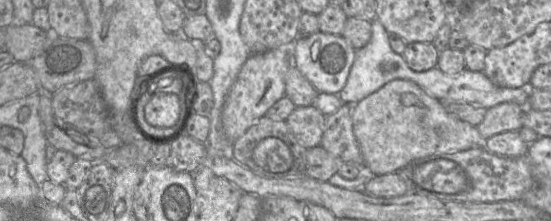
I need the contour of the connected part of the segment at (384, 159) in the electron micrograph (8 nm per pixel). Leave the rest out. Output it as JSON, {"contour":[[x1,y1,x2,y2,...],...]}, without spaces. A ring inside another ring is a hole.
{"contour":[[395,79,351,107,353,132,369,175,399,171,410,162,434,154,453,153,483,145,477,127,448,113,438,99,427,95,410,80]]}

